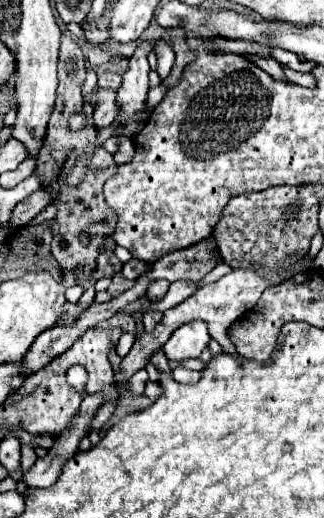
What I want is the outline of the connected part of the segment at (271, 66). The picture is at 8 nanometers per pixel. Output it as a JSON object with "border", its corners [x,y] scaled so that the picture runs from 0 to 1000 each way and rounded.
{"border":[[[769,104],[769,112],[787,116],[787,124],[793,124],[799,131],[812,131],[818,139],[836,139],[843,151],[867,151],[867,154],[880,154],[873,135],[867,135],[867,127],[861,127],[861,120],[855,120],[849,112],[818,112],[818,108],[799,108],[799,104]]]}

